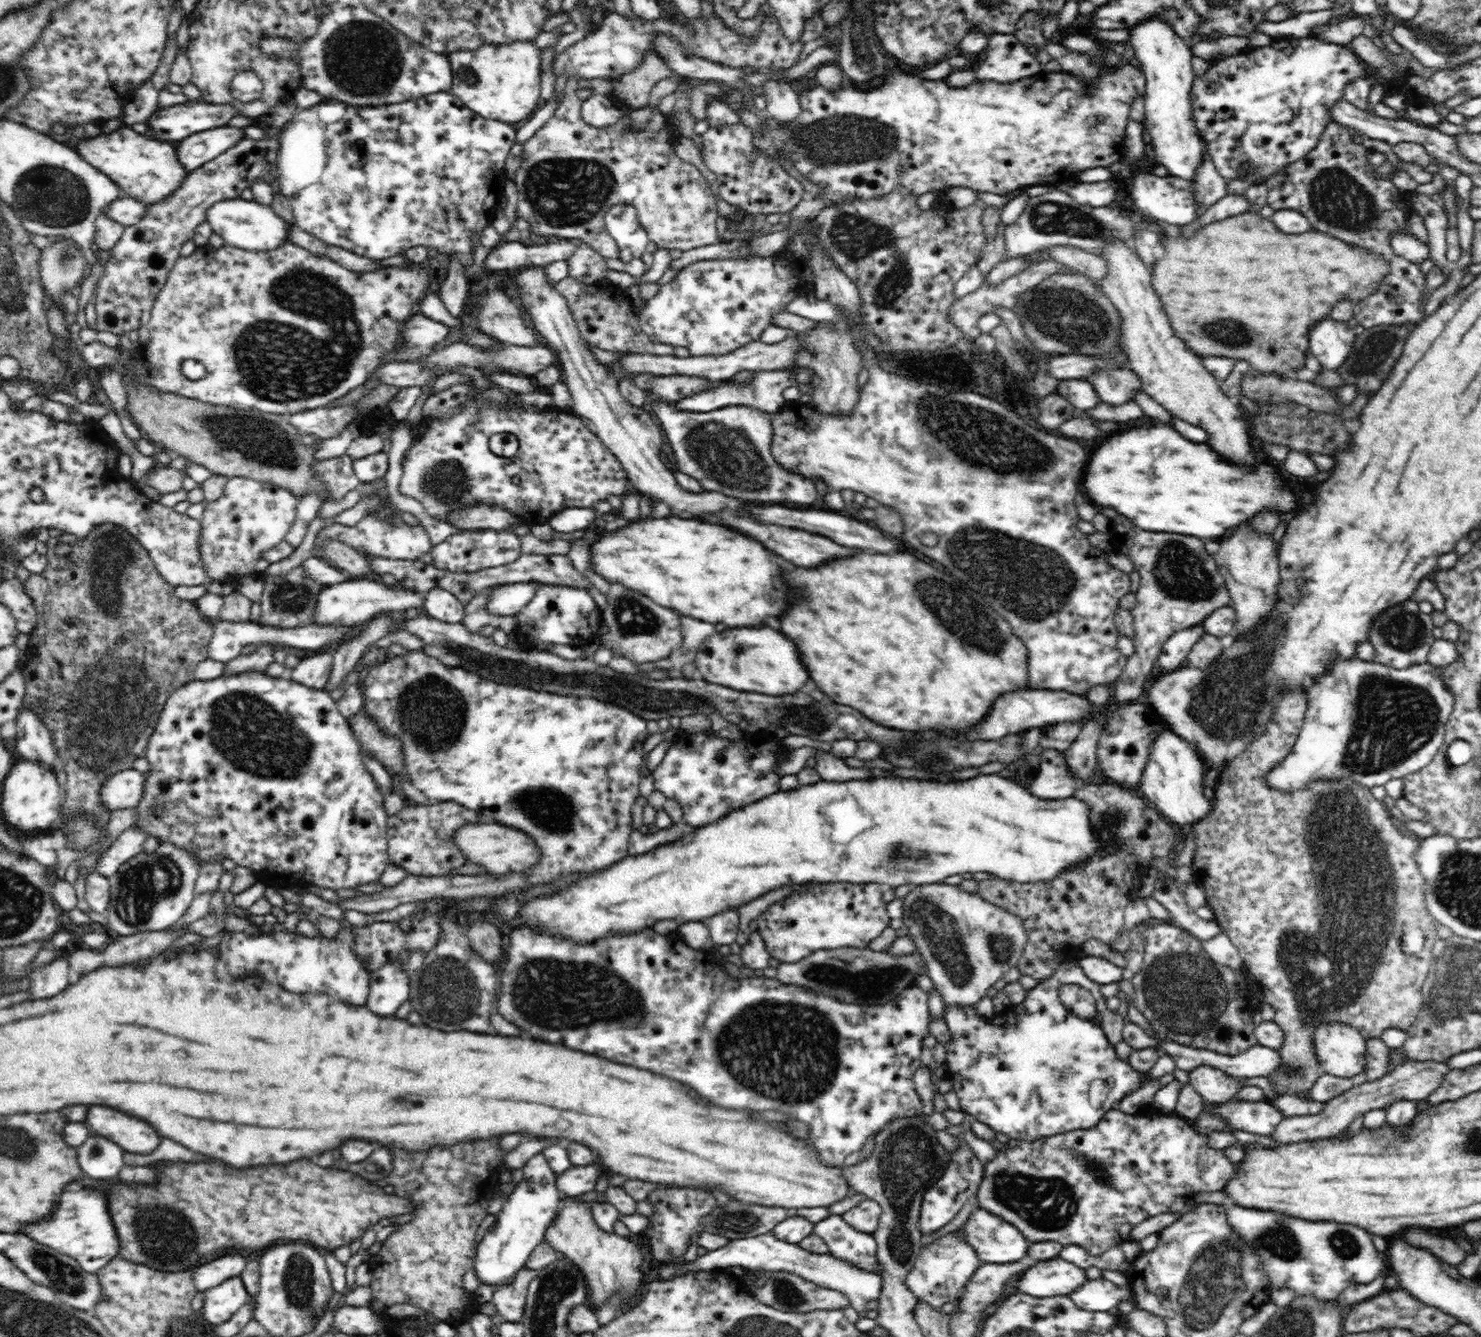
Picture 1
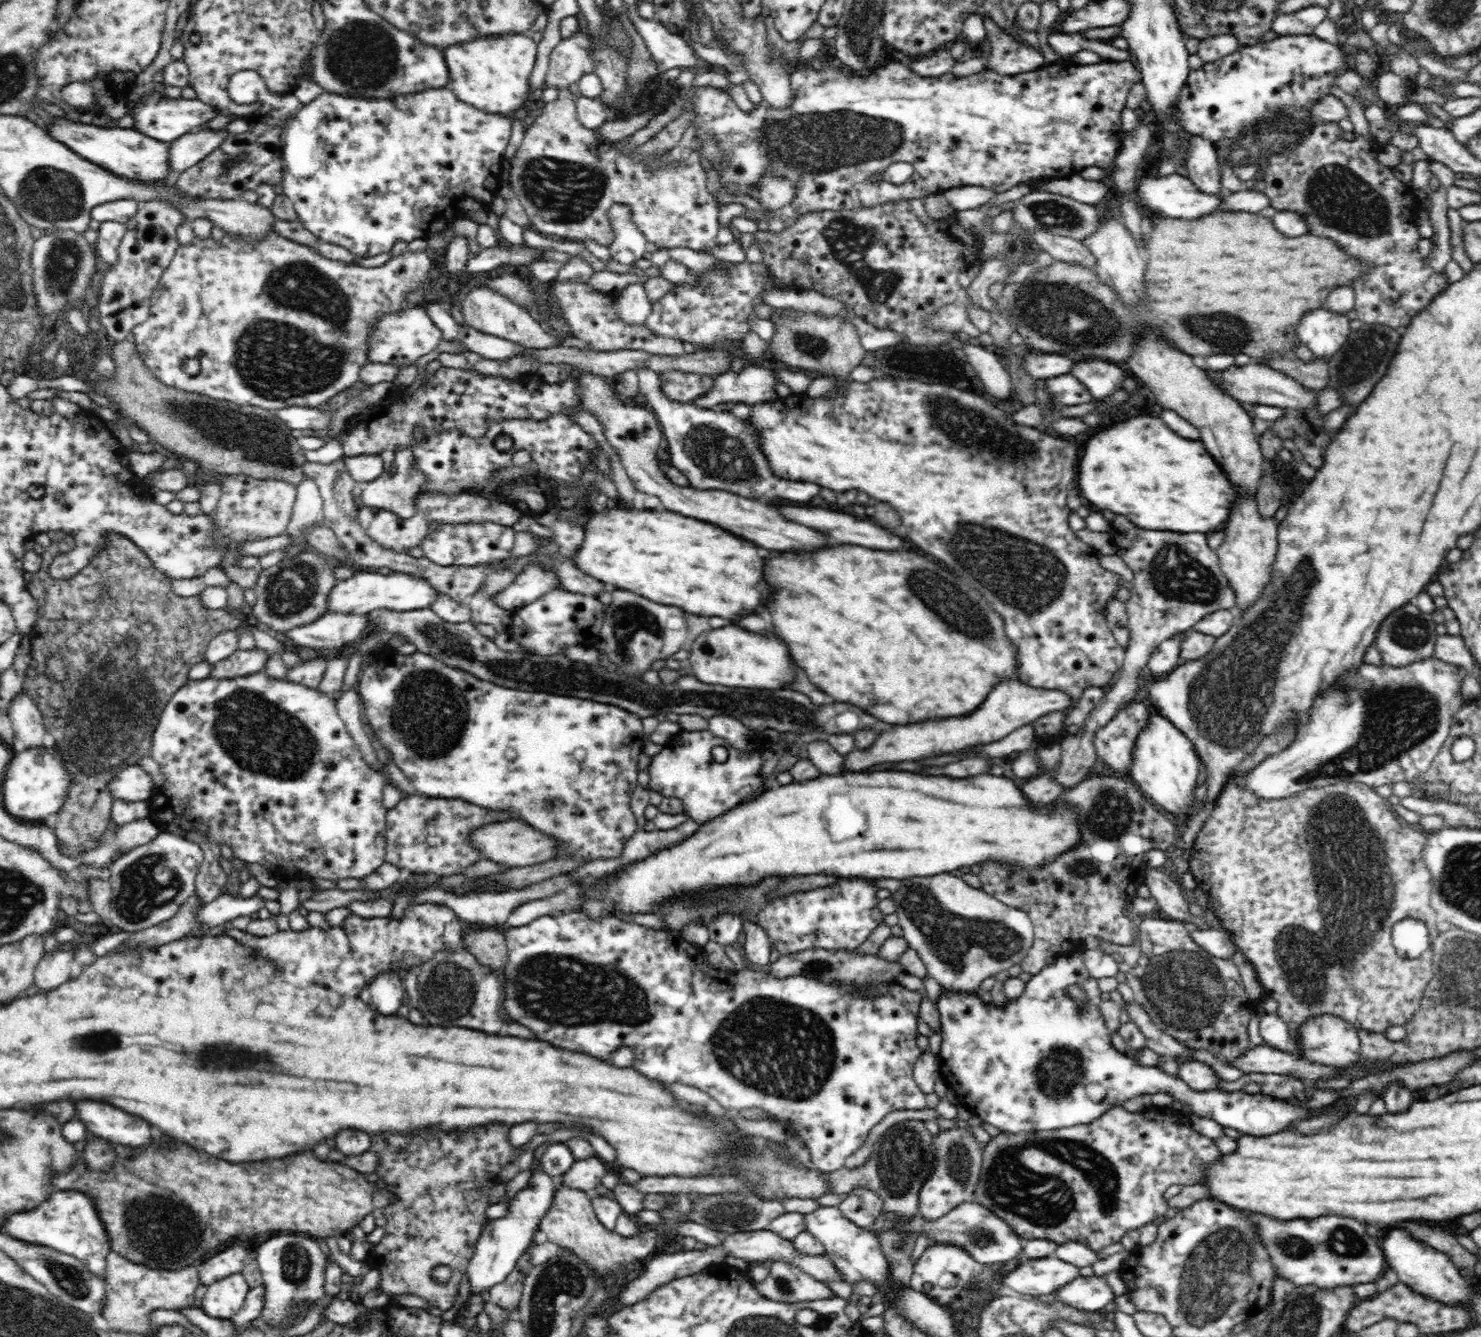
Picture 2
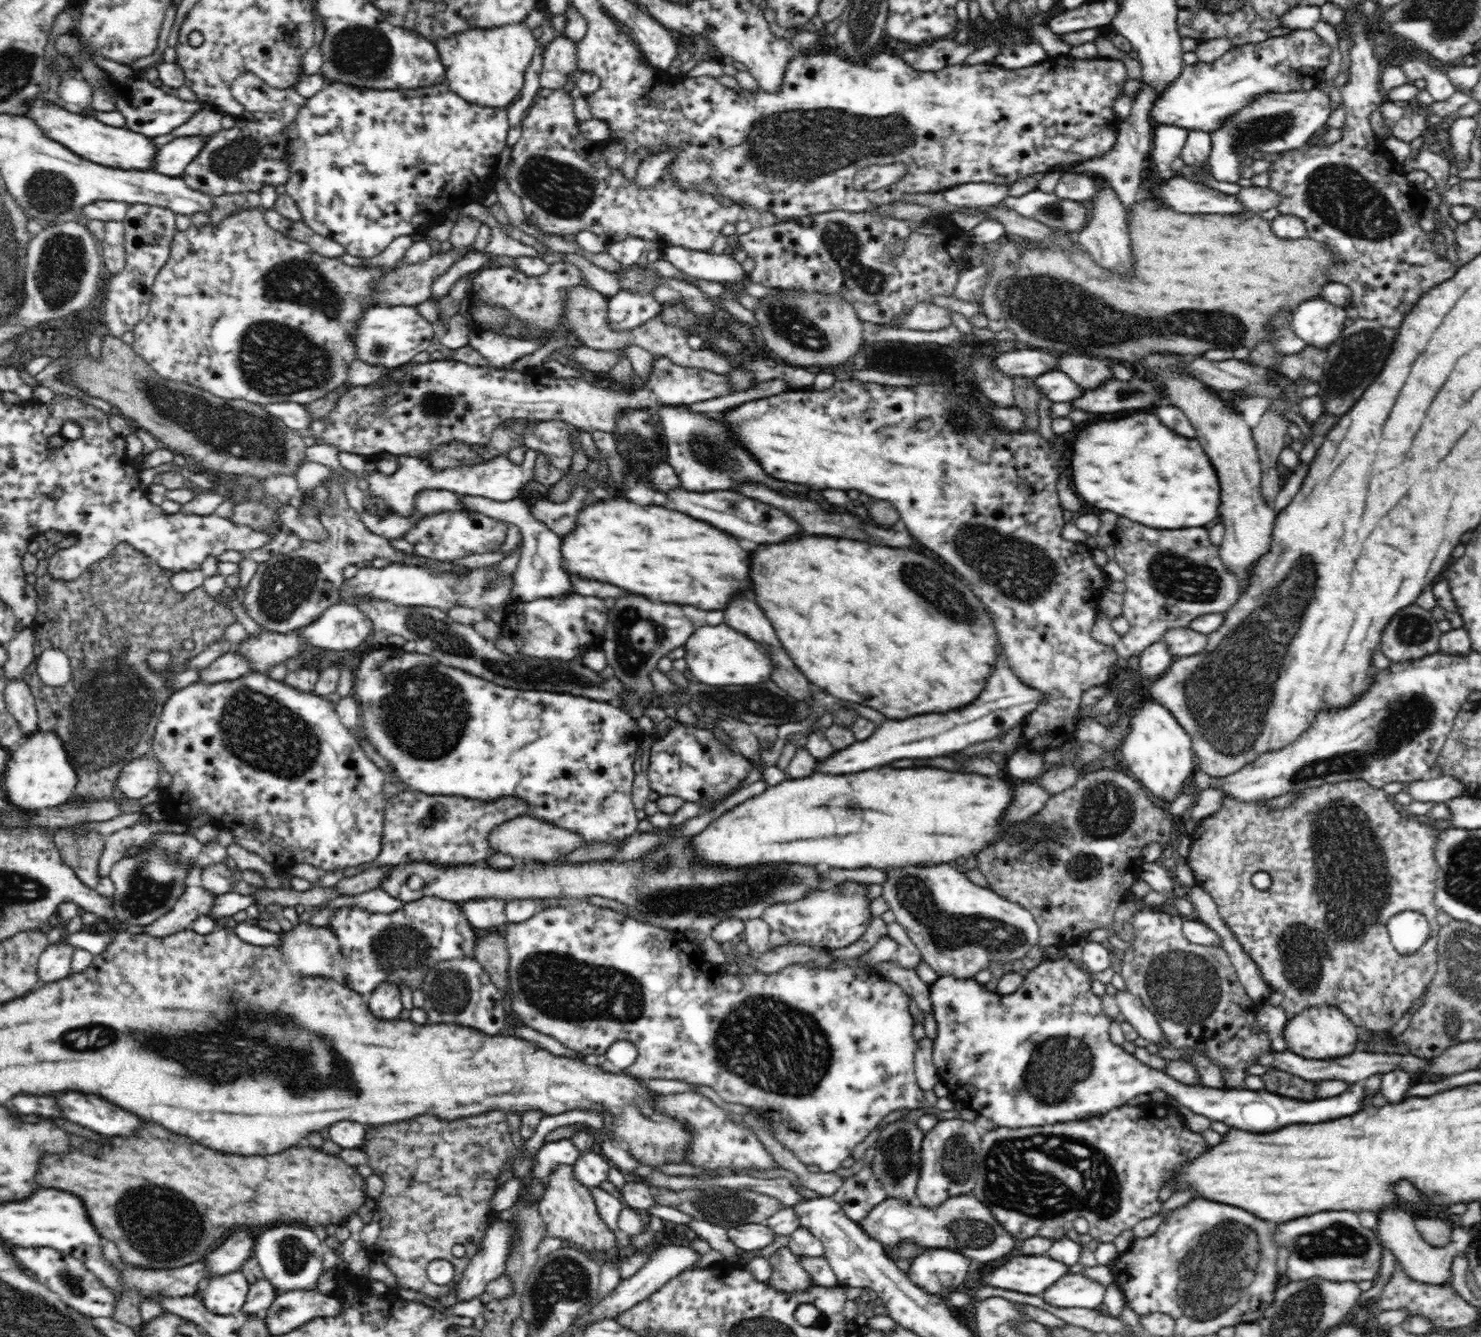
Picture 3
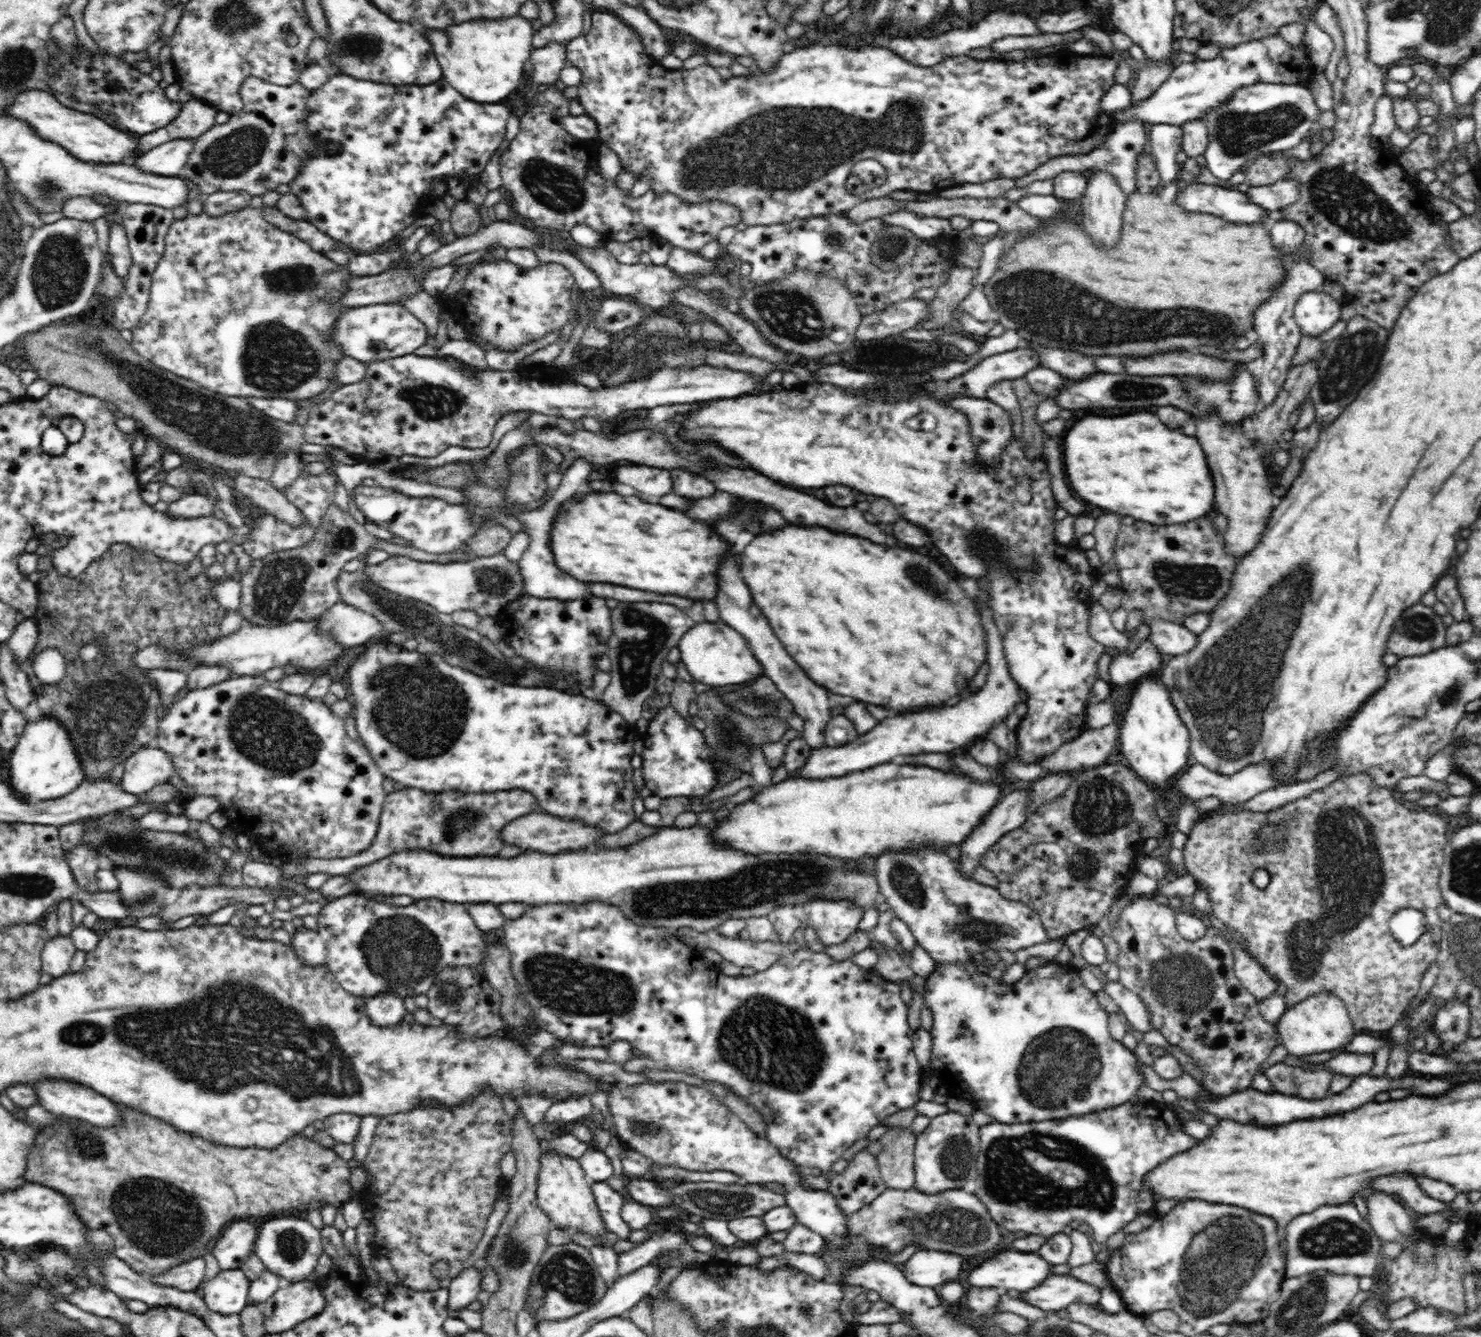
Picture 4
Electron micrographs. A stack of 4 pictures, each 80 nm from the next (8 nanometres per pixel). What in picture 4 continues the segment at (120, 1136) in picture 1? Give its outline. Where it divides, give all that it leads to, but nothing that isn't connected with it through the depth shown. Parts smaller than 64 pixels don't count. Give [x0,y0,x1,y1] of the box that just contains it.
[36,1080,122,1128]

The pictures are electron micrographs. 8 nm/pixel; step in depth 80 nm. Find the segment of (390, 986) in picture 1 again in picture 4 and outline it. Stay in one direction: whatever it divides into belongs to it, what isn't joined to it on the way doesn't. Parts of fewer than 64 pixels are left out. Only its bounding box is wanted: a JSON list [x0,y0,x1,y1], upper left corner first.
[365,993,407,1026]

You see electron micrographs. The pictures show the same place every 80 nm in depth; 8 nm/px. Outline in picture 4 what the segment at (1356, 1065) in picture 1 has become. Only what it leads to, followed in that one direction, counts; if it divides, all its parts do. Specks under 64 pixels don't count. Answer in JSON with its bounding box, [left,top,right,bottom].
[1275,992,1356,1057]

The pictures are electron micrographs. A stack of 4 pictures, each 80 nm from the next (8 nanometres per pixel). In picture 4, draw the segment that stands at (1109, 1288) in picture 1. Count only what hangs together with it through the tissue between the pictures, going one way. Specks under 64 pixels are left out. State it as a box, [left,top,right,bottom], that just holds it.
[1020,1275,1101,1313]

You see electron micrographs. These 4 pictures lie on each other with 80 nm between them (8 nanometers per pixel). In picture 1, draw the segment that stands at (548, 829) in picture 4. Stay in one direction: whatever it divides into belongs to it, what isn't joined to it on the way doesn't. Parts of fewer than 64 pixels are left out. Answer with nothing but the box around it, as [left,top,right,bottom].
[454,824,540,876]

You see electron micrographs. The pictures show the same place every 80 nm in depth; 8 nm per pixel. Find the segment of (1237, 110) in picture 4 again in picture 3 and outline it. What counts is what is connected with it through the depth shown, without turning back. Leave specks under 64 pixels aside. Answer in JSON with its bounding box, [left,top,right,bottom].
[1210,90,1333,184]

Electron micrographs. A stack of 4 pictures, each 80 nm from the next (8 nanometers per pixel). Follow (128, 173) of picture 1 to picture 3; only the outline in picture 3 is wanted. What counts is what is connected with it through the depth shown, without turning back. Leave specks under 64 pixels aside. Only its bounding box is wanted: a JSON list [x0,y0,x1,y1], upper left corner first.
[26,99,159,172]

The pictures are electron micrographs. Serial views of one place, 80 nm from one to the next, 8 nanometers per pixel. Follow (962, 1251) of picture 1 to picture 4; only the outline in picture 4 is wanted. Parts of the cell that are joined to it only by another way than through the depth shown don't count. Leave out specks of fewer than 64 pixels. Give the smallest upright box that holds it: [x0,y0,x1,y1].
[902,1250,964,1290]

